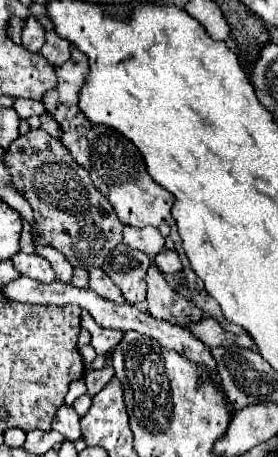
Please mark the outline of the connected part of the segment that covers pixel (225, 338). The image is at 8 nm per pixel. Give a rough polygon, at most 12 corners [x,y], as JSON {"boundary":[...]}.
{"boundary":[[215,319],[191,325],[207,347],[253,347],[249,333],[231,335]]}

